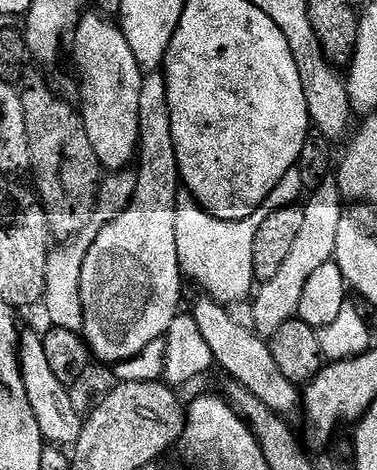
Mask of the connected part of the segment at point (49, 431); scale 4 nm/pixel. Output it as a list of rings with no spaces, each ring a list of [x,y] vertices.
[[[21,332],[20,335],[20,374],[26,387],[26,399],[30,399],[30,411],[34,411],[34,419],[38,419],[38,431],[45,442],[52,447],[75,446],[78,435],[84,426],[82,413],[76,410],[72,402],[69,386],[64,385],[50,371],[50,363],[46,359],[46,347],[41,334]]]

